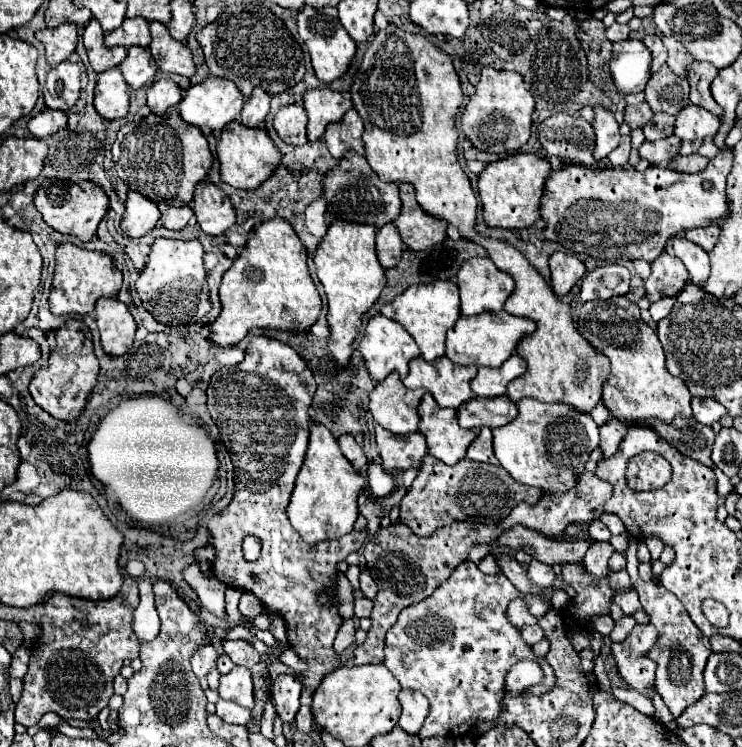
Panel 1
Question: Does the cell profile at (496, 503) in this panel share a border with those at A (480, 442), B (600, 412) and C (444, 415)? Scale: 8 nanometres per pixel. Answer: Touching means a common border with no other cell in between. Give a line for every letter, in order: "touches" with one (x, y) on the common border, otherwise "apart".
A: touches (481, 461)
B: apart
C: touches (443, 461)

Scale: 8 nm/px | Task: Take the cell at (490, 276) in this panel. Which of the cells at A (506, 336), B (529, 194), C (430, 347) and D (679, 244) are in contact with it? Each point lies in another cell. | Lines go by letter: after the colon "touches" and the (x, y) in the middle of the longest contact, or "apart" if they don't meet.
A: touches (481, 312)
B: apart
C: touches (458, 299)
D: apart

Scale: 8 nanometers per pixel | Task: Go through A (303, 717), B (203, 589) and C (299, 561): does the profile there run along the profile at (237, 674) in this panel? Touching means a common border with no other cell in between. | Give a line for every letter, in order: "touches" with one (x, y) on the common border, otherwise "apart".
A: apart
B: apart
C: apart

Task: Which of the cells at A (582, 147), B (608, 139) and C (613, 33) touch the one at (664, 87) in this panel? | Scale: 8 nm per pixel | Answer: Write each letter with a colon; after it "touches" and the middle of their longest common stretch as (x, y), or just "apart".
A: apart
B: apart
C: apart

